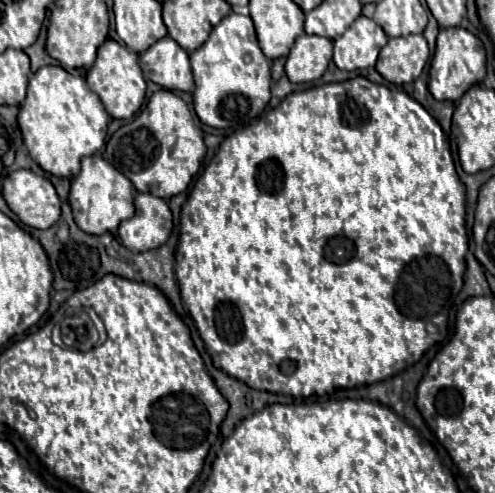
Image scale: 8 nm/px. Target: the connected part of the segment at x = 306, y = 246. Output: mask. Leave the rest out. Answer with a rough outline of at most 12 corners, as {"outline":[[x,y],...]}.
{"outline":[[366,77],[182,205],[212,363],[324,397],[446,337],[465,189]]}

